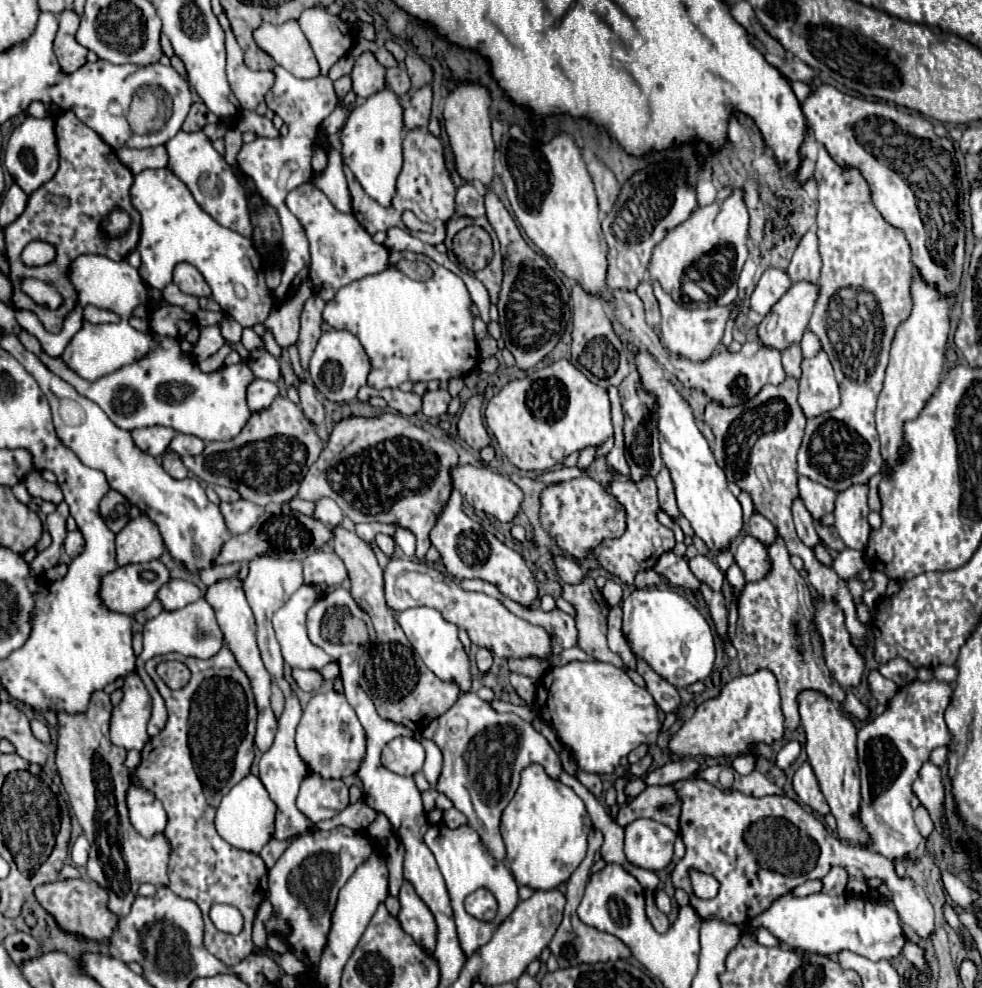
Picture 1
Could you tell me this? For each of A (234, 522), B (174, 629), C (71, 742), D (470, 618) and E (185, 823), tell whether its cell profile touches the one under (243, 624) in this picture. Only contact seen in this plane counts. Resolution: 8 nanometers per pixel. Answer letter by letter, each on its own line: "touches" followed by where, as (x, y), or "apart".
A: apart
B: touches (215, 617)
C: apart
D: apart
E: touches (251, 687)

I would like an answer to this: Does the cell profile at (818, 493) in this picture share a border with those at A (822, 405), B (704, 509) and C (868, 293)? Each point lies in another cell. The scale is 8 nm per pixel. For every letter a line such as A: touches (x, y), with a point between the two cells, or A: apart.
A: apart
B: apart
C: touches (819, 482)

